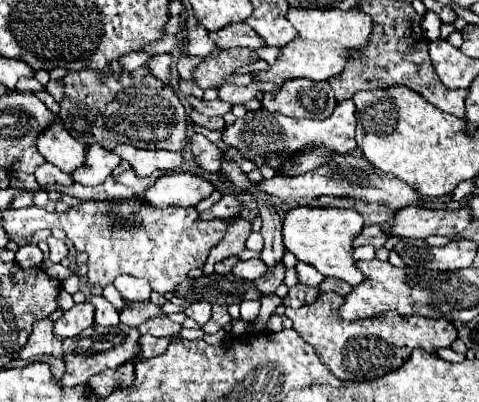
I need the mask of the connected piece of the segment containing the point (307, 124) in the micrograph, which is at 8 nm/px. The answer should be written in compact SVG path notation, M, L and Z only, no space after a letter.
M353 99L341 101L333 115L319 121L319 119L295 119L295 117L285 117L279 113L269 113L265 109L259 111L249 111L243 119L237 119L233 125L225 127L223 139L227 145L237 147L247 159L255 161L257 165L269 163L273 169L281 165L285 157L289 157L295 151L305 151L305 147L313 145L323 145L327 149L333 149L337 153L347 153L355 149L355 103Z

